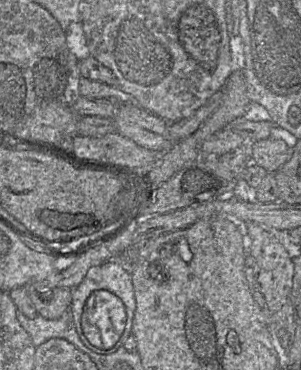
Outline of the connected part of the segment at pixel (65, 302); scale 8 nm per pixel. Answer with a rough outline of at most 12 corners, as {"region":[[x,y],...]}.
{"region":[[24,286],[37,313],[55,320],[70,308],[71,288]]}

